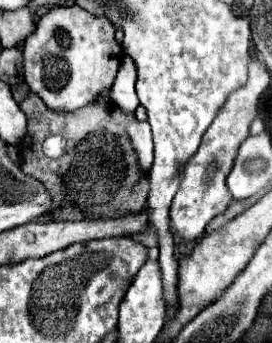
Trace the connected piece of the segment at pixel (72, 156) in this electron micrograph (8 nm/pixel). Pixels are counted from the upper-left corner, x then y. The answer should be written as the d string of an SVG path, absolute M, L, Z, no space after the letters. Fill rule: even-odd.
M104 89L90 105L74 113L50 111L34 93L20 103L20 109L28 117L28 133L18 147L22 157L20 167L50 191L54 203L52 221L120 217L146 207L150 179L138 165L138 153L130 147L132 143L126 135L126 121L130 117L114 105L108 91ZM62 137L66 139L66 151L60 157Z

